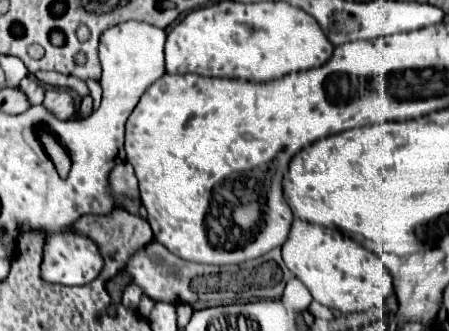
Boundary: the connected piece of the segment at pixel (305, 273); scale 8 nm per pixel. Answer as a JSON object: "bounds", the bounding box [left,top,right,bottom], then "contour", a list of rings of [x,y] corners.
{"bounds":[282,220,392,314],"contour":[[[294,220],[288,240],[282,246],[282,260],[290,272],[306,284],[312,298],[330,310],[344,314],[366,312],[380,306],[392,294],[392,276],[374,256],[354,240],[342,236],[338,230],[320,228],[302,220]]]}

